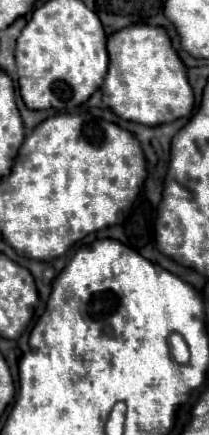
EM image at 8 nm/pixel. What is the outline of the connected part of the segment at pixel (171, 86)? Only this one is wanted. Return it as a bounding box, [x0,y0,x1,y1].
[103,24,193,126]

